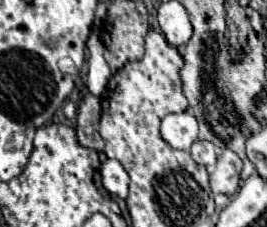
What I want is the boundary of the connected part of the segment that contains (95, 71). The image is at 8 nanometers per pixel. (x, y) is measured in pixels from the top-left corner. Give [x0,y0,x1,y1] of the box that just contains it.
[86,33,112,97]

